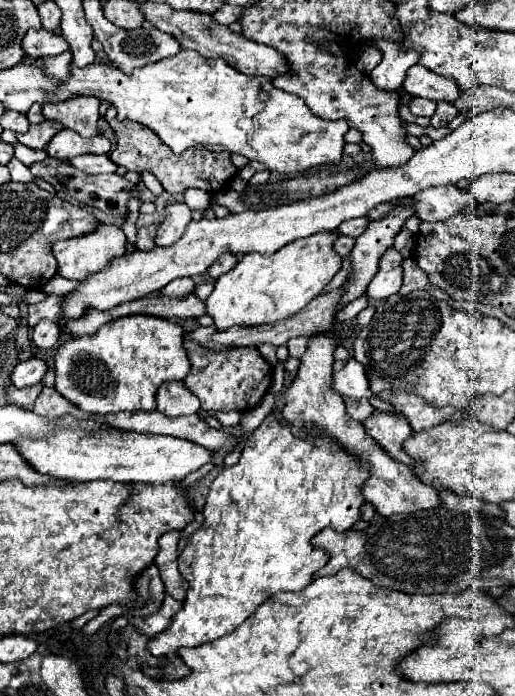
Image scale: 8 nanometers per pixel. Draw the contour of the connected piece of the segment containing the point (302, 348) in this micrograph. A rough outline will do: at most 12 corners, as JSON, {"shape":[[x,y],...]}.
{"shape":[[291,338],[286,344],[289,356],[300,359],[308,339]]}

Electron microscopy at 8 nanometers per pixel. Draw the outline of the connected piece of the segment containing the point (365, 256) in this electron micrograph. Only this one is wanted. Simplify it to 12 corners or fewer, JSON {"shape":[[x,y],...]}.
{"shape":[[413,210],[371,222],[349,252],[351,272],[335,314],[365,294],[381,256]]}

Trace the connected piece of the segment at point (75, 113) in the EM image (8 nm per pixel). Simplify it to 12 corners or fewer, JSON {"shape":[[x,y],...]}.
{"shape":[[75,96],[43,106],[55,120],[83,138],[99,134],[99,100]]}

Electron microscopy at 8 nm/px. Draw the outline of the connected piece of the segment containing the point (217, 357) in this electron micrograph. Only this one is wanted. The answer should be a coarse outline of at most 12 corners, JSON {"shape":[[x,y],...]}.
{"shape":[[183,346],[205,412],[251,410],[273,368],[255,346]]}

